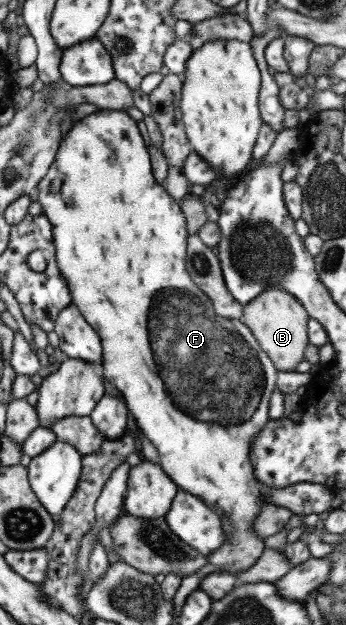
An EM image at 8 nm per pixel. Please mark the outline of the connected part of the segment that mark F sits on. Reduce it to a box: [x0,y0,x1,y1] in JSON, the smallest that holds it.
[36,109,277,575]

